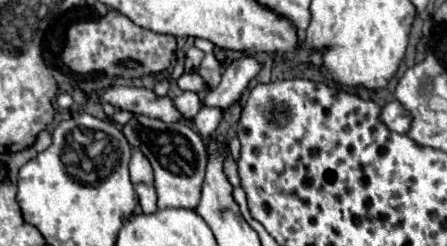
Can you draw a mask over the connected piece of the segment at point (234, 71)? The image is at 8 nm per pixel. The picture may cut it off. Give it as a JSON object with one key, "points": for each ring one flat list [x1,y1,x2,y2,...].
{"points":[[246,55,246,57,242,57,242,59,232,61,232,63,224,69,220,85,206,95,204,105,228,109,234,101,240,99,242,91,248,87,248,83,250,83,260,71,262,71,262,61,260,61,256,55]]}

